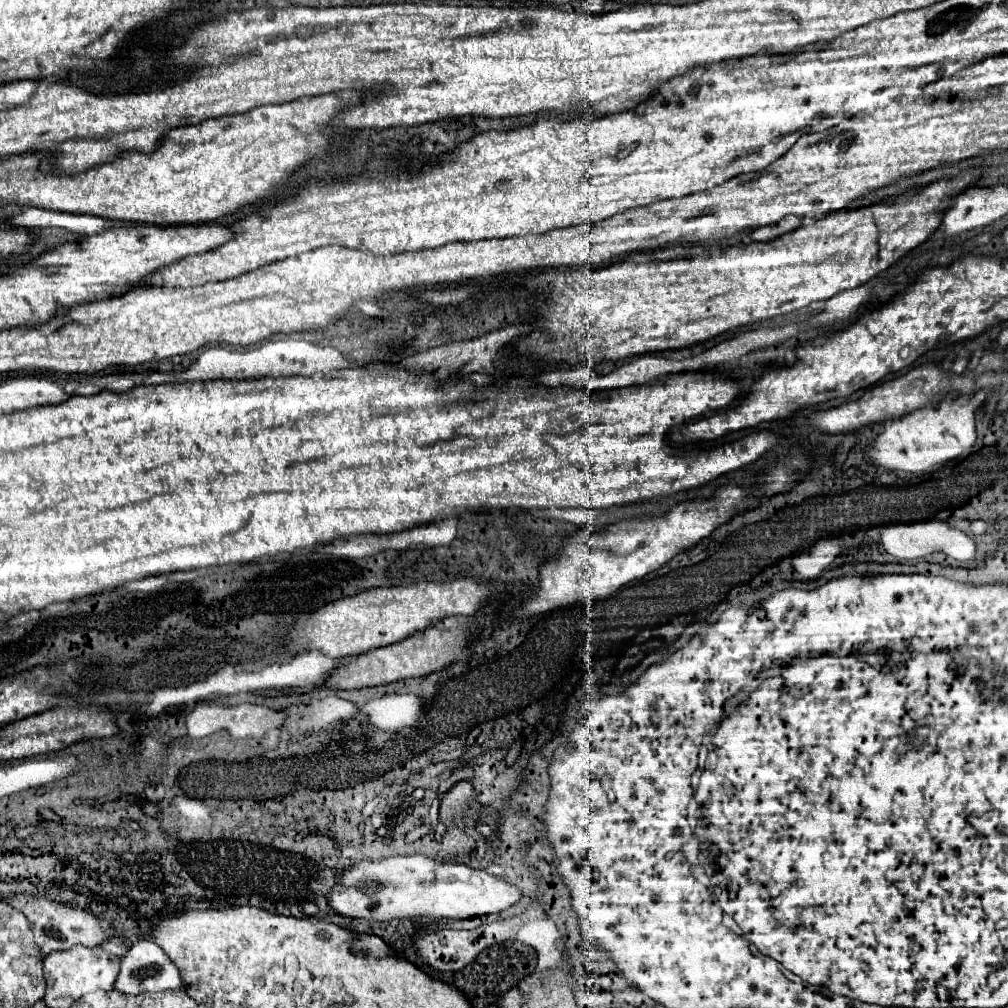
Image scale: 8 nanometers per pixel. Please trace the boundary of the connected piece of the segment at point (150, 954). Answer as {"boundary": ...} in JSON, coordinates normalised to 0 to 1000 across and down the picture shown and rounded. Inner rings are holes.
{"boundary":[[[139,933],[123,946],[119,970],[113,980],[135,988],[141,984],[175,982],[181,980],[181,976],[181,964],[173,958],[169,948],[151,933]]]}

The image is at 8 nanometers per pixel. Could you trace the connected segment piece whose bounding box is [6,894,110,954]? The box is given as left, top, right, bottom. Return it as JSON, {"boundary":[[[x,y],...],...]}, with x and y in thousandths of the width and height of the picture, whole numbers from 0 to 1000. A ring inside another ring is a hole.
{"boundary":[[[22,887],[12,889],[6,895],[26,907],[26,911],[32,917],[36,937],[42,938],[42,946],[48,946],[52,942],[65,942],[65,940],[71,940],[75,937],[95,938],[109,929],[107,921],[101,921],[89,905],[83,905],[79,901],[69,901],[69,899],[62,899],[62,897],[56,897],[56,895],[46,893],[46,891],[30,891],[30,889],[22,889]]]}

